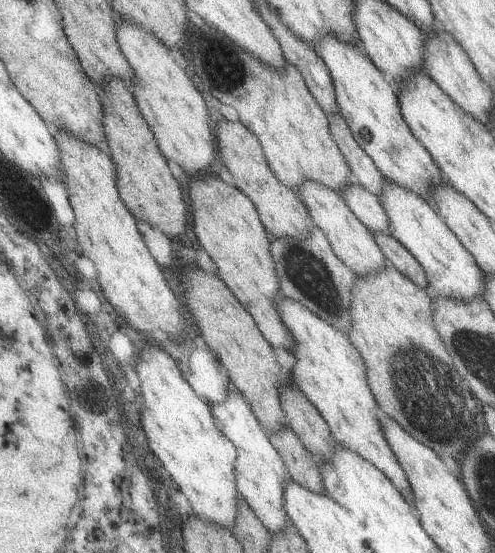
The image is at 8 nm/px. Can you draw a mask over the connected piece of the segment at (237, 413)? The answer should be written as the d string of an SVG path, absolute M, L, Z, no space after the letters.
M235 389L227 392L225 401L219 405L211 405L211 413L219 431L235 446L234 472L239 495L271 534L284 530L289 521L284 510L283 490L289 474L282 457L271 445L264 425L259 423L248 401Z

